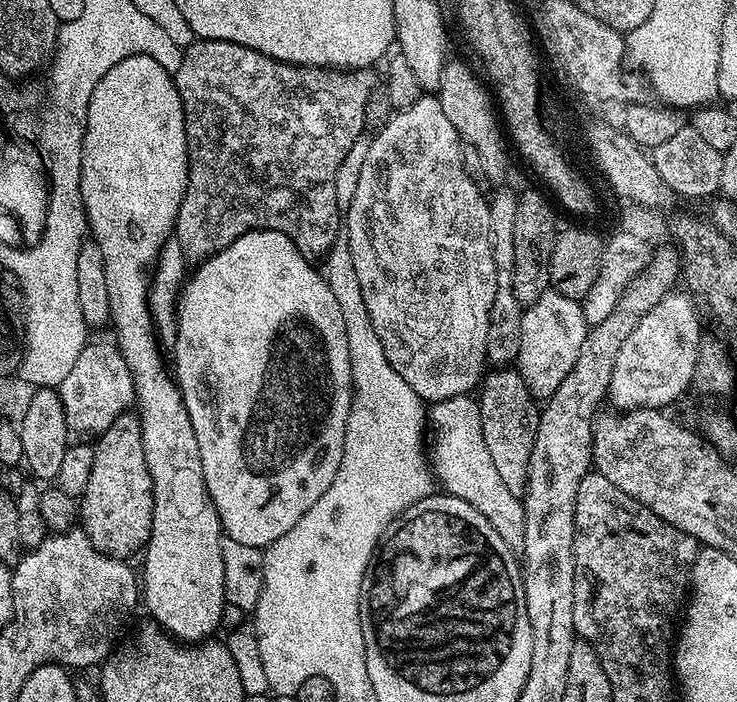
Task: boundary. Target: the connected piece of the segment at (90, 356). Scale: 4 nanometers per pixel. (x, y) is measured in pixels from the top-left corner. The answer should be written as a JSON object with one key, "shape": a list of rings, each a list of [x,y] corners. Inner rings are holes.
{"shape":[[[89,343],[78,354],[78,362],[70,374],[58,385],[60,401],[66,414],[66,426],[73,437],[92,436],[98,438],[106,429],[112,427],[121,416],[133,407],[137,399],[136,384],[132,372],[119,347],[107,348],[104,344]]]}

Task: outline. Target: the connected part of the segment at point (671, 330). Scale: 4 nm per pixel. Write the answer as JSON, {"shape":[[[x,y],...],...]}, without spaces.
{"shape":[[[680,290],[673,291],[662,302],[658,302],[658,306],[654,306],[654,310],[650,310],[650,314],[646,314],[642,322],[638,322],[638,326],[634,326],[630,338],[622,342],[622,350],[618,350],[618,358],[612,371],[612,381],[608,387],[610,400],[613,400],[618,407],[647,410],[672,406],[679,401],[676,399],[687,390],[688,383],[690,385],[693,383],[696,362],[702,356],[700,320],[696,317],[697,305],[693,297],[681,292]]]}

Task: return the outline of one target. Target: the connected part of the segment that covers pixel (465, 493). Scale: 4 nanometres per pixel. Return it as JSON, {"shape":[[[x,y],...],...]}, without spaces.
{"shape":[[[467,395],[453,396],[451,400],[437,403],[431,409],[431,421],[437,423],[436,464],[434,460],[434,476],[444,483],[443,491],[450,496],[462,498],[467,504],[473,504],[489,522],[503,525],[504,516],[512,512],[514,497],[512,491],[498,478],[494,462],[490,458],[488,444],[484,440],[482,417],[475,399]]]}

